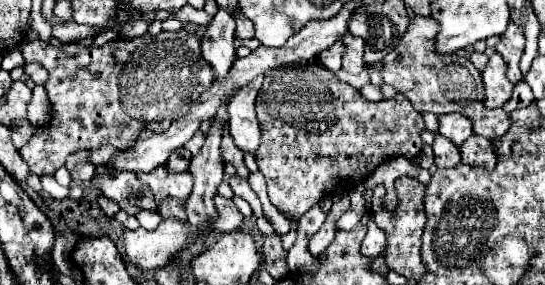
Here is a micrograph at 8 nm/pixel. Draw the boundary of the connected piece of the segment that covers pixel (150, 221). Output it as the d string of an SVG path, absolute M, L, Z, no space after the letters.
M141 210L136 215L139 224L148 231L155 230L159 223L162 221L162 217L158 213L150 212L148 210Z

